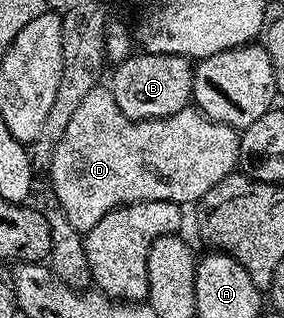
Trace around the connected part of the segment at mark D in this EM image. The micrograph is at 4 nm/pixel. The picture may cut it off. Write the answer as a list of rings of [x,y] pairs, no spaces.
[[[96,87],[81,99],[81,107],[73,111],[61,143],[53,151],[51,189],[57,205],[67,216],[68,223],[78,231],[91,229],[112,209],[136,205],[139,201],[173,201],[198,203],[221,179],[225,179],[239,163],[240,134],[230,125],[211,121],[194,107],[177,111],[177,115],[160,121],[130,121],[117,107],[110,88]]]

